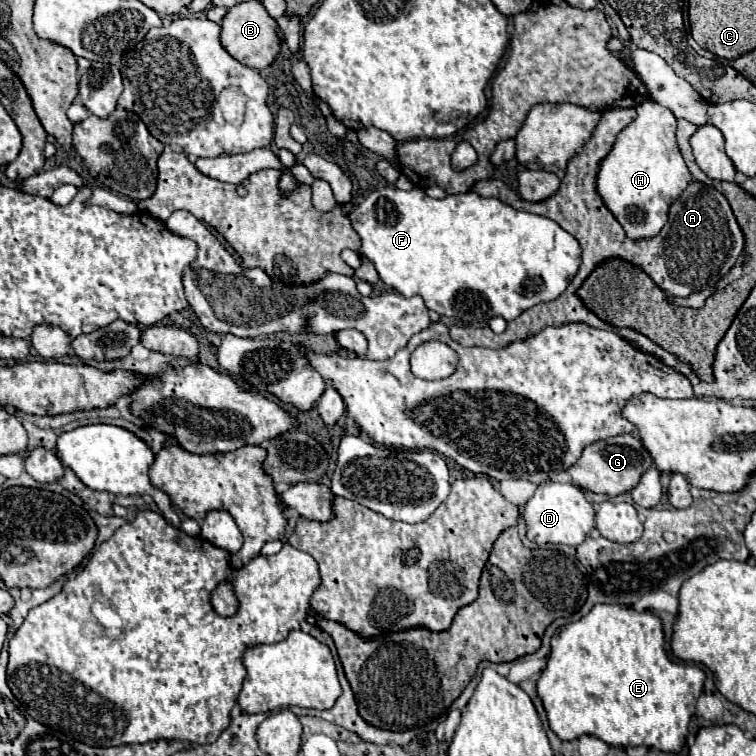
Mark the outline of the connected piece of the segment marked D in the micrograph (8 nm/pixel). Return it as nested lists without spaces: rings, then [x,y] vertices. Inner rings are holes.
[[[555,481],[541,483],[533,493],[533,497],[527,501],[523,517],[527,523],[527,535],[537,545],[545,543],[579,545],[583,543],[587,533],[595,527],[593,505],[585,499],[581,487],[573,483],[555,483]]]

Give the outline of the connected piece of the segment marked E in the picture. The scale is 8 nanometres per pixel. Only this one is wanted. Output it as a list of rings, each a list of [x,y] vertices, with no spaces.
[[[595,605],[585,617],[559,629],[551,639],[547,667],[537,681],[537,693],[547,711],[553,733],[571,741],[581,735],[595,735],[613,747],[647,745],[661,751],[681,751],[695,703],[703,691],[705,673],[697,665],[675,663],[665,651],[663,623],[649,611],[635,611],[629,605]]]

